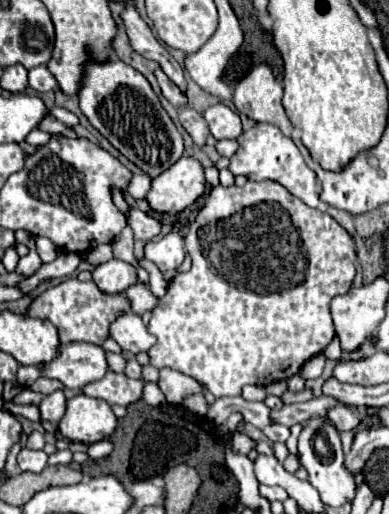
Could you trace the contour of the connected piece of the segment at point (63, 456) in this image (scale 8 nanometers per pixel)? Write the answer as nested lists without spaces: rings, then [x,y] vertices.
[[[67,449],[63,451],[56,451],[48,458],[48,465],[69,465],[73,460],[73,453]]]

